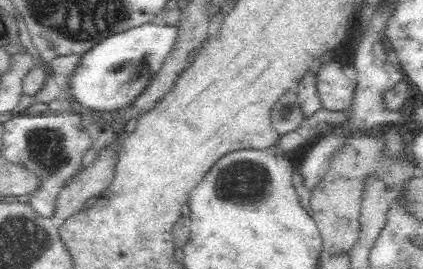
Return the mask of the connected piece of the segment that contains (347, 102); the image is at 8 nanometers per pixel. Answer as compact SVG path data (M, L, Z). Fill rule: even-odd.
M330 60L327 66L317 66L318 72L318 94L321 106L328 111L350 111L354 105L354 94L358 83L356 77L348 72L344 66L338 66L336 60Z

